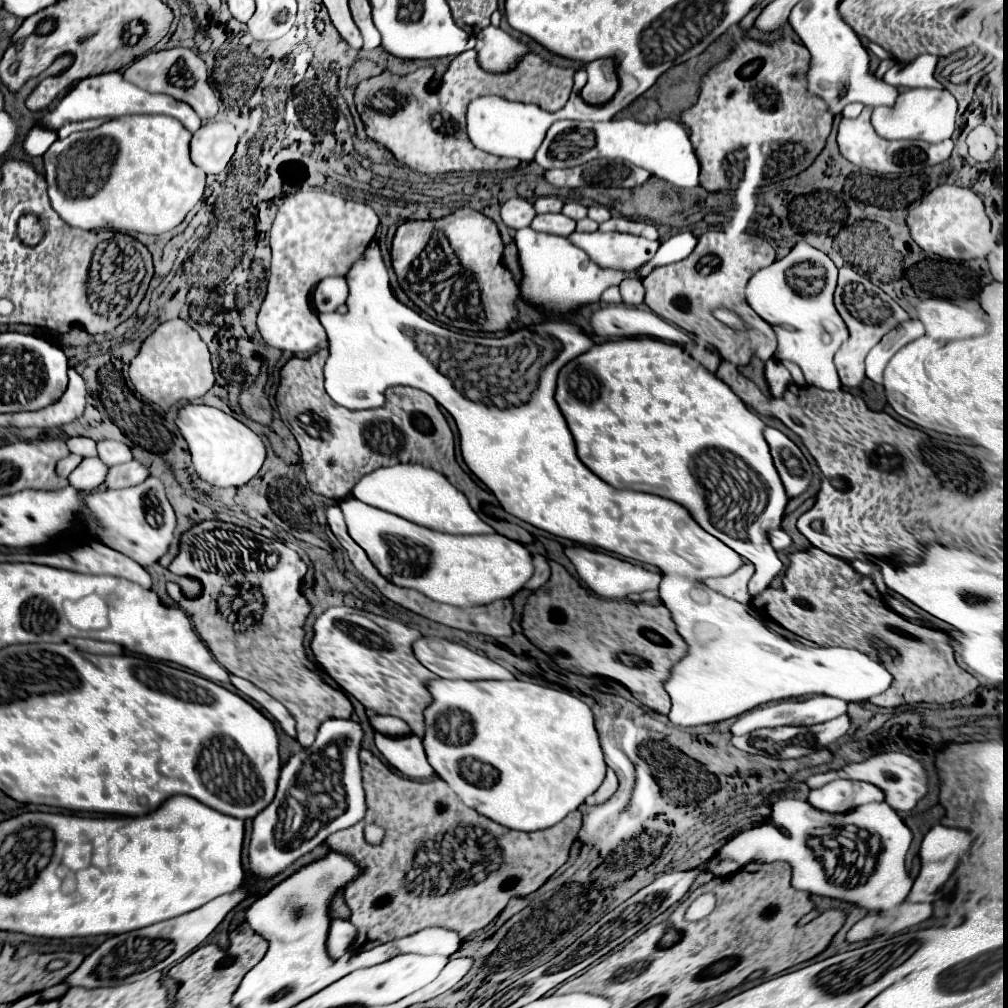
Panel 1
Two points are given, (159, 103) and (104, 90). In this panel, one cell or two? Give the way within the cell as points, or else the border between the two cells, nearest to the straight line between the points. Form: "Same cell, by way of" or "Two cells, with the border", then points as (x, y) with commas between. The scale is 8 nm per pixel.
Same cell, by way of (131, 92)

